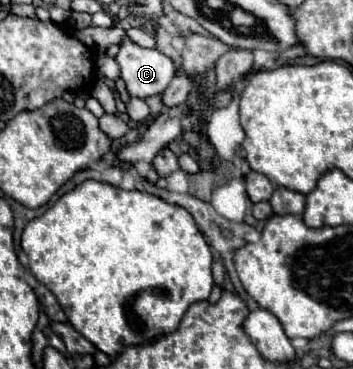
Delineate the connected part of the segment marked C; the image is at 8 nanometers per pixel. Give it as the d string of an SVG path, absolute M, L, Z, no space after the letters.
M131 38L121 42L115 60L121 68L121 78L125 80L129 96L157 96L175 76L175 66L169 56L159 50L141 48Z

